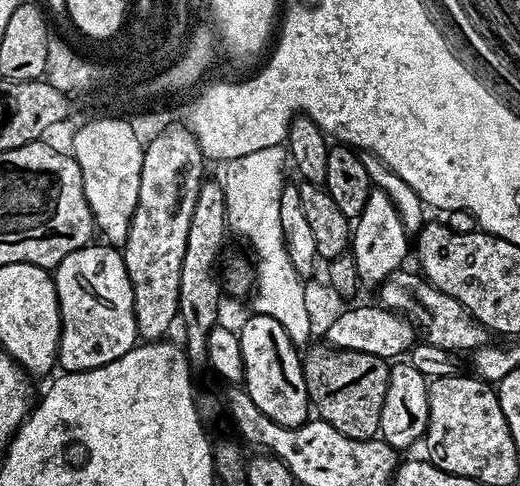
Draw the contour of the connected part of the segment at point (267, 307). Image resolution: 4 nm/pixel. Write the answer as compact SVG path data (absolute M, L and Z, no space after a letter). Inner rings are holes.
M265 146L262 150L254 150L251 154L242 154L242 158L223 161L224 173L218 176L218 181L224 190L227 227L233 233L236 231L252 247L252 252L256 255L256 260L254 259L254 291L250 296L250 301L252 300L253 306L256 307L253 308L255 315L274 318L282 326L282 330L286 330L286 334L290 334L290 338L296 345L304 346L313 339L313 337L311 338L312 312L308 309L308 296L304 293L305 281L294 270L294 266L290 266L290 256L286 254L280 211L282 190L286 183L284 164L286 168L289 160L290 157L283 147Z

